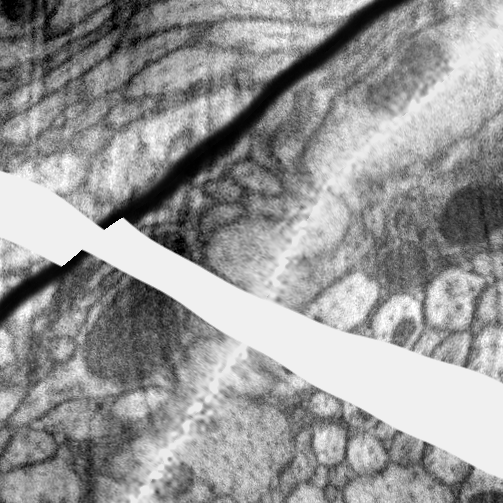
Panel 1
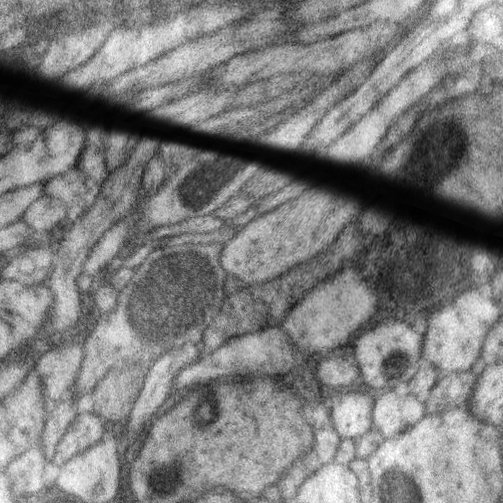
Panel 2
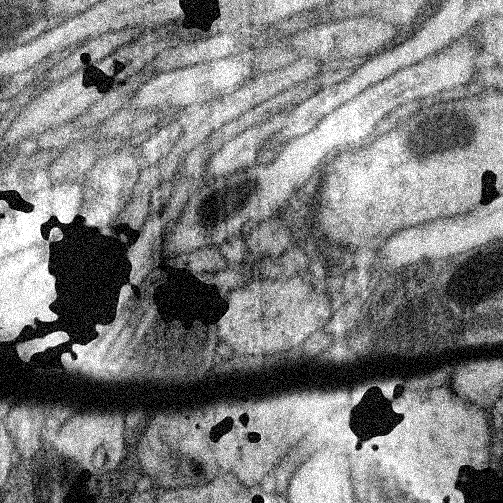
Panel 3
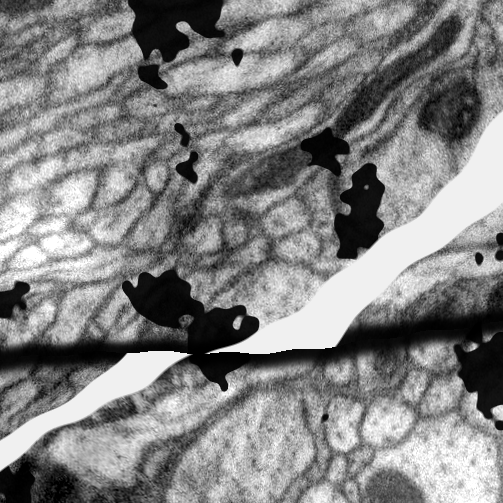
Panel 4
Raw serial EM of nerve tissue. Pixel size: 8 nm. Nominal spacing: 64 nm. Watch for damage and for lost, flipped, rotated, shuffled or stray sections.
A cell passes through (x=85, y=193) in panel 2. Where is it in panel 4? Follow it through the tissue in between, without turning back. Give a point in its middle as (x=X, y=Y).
(x=111, y=227)

